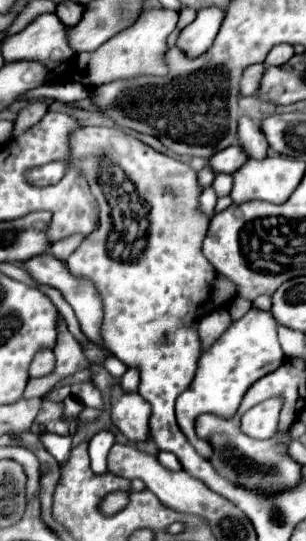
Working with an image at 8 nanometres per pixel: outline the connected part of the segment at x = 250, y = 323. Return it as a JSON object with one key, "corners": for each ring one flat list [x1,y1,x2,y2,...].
{"corners":[[250,309,242,319,232,323,232,327,212,345,210,351,202,353,194,381,176,399,176,419,180,429,184,431,188,441,196,447,196,451,200,451,200,455,204,455,206,459,210,459,212,455,212,445,196,435,194,431,196,417,202,413,232,417,248,387,256,379,264,377,268,371,274,371,284,361,284,353,280,349,276,329,278,323,274,321,270,311]]}

